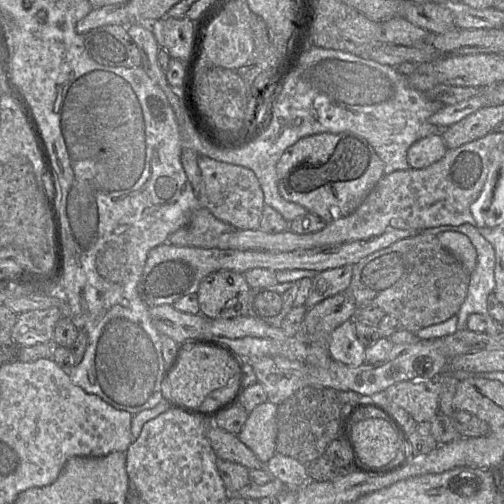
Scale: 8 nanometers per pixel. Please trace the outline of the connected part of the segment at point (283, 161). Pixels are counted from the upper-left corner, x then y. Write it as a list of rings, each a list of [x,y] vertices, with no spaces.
[[[351,132],[302,137],[285,150],[277,164],[282,198],[306,208],[327,223],[353,213],[383,176],[381,158],[363,137]]]

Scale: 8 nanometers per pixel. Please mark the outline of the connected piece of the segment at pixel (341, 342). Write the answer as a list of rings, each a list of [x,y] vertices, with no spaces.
[[[347,320],[330,335],[328,353],[335,361],[350,367],[365,363],[366,347],[357,339],[353,320]]]

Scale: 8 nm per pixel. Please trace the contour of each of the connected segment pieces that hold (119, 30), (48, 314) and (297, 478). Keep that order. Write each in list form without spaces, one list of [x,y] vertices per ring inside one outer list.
[[[102,26],[93,28],[82,34],[85,49],[95,62],[109,67],[134,68],[141,65],[142,57],[140,51],[127,33],[126,26]]]
[[[57,307],[20,313],[12,329],[11,337],[18,346],[34,346],[53,337],[54,327],[61,318]]]
[[[276,453],[264,465],[289,490],[299,490],[310,481],[307,466],[291,457]]]

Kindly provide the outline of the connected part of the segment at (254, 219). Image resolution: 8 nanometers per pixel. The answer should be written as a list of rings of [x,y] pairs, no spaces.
[[[206,156],[198,157],[198,166],[203,180],[202,197],[199,197],[202,208],[208,209],[215,218],[237,230],[258,230],[265,201],[255,173],[248,168]]]

